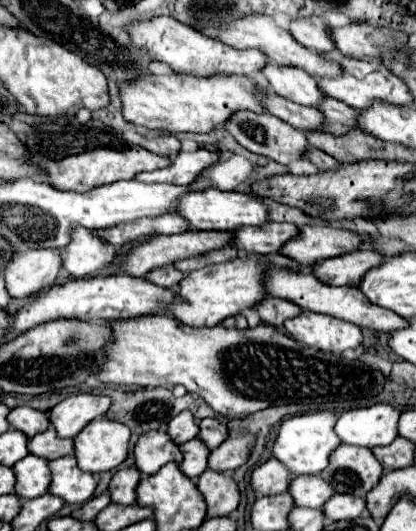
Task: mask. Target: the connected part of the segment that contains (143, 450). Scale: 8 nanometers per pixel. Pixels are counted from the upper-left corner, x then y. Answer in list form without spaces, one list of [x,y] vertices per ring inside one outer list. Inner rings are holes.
[[[152,431],[152,433],[142,435],[136,441],[134,459],[136,459],[134,467],[140,473],[154,475],[162,465],[166,465],[170,461],[180,463],[182,461],[182,453],[180,453],[178,445],[174,445],[166,433]]]

